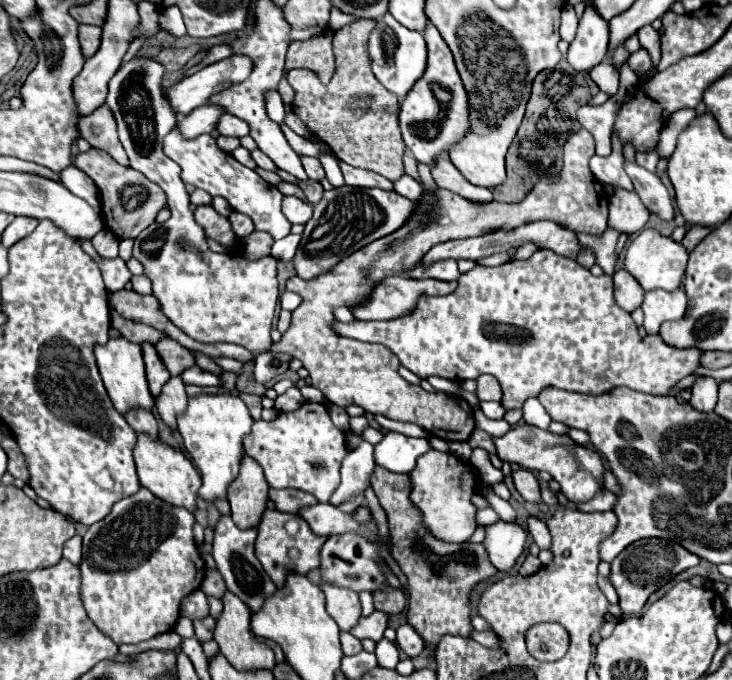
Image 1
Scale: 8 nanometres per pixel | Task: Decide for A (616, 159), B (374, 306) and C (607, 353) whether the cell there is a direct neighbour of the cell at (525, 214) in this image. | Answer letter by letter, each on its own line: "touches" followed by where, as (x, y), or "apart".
A: touches (593, 173)
B: touches (374, 287)
C: touches (365, 341)

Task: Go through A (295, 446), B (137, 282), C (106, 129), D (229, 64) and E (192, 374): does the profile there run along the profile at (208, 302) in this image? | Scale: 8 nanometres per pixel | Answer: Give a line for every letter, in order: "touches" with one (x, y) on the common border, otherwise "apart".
A: apart
B: touches (149, 281)
C: touches (117, 134)
D: touches (170, 104)
E: apart

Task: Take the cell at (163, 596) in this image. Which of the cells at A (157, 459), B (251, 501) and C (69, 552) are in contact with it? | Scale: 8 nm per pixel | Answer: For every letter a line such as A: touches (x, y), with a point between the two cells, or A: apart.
A: touches (166, 501)
B: apart
C: touches (81, 551)

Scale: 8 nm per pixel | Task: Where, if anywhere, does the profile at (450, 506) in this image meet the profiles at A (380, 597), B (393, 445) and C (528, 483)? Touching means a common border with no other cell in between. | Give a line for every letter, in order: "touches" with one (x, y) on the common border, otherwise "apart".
A: touches (422, 519)
B: touches (418, 458)
C: apart

